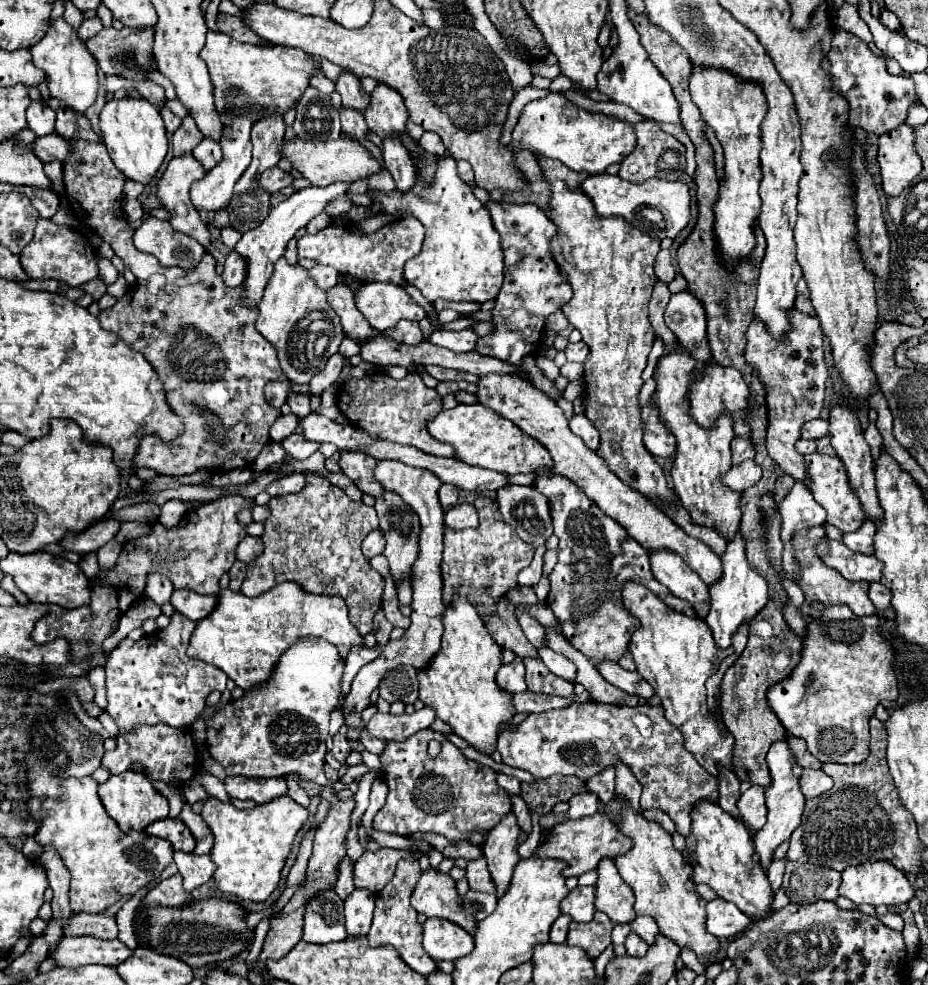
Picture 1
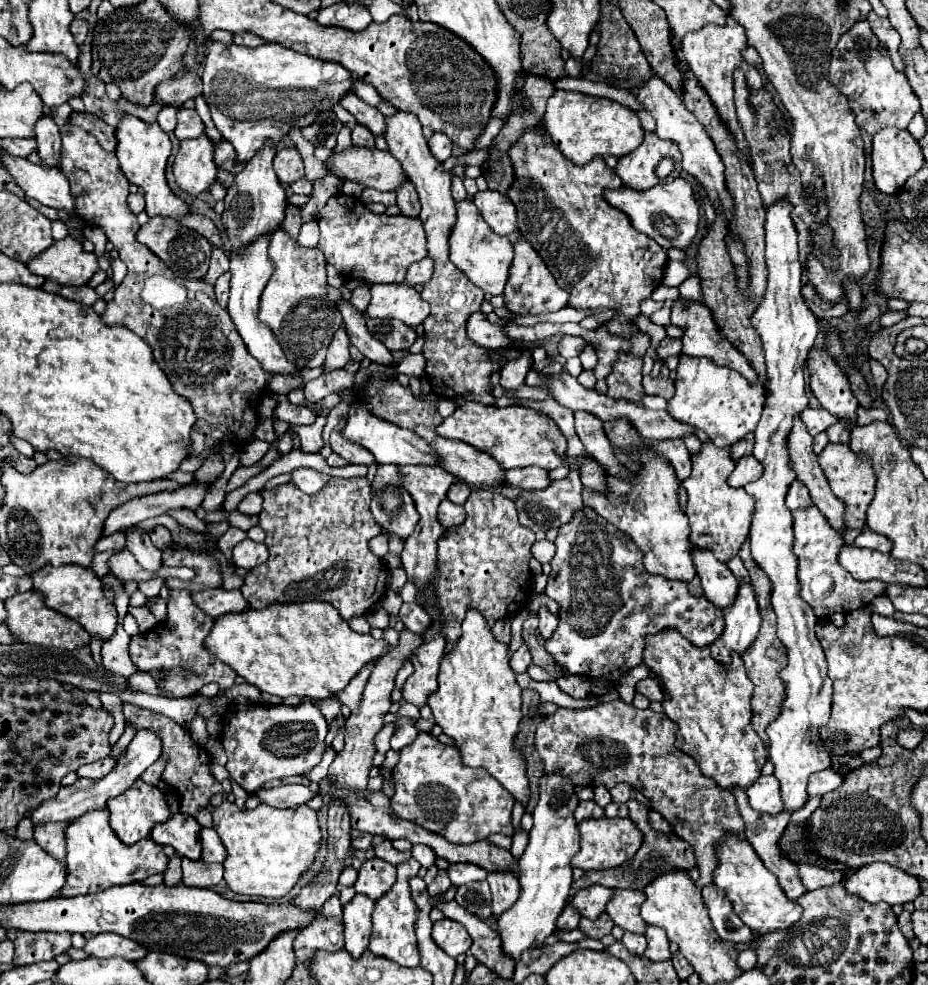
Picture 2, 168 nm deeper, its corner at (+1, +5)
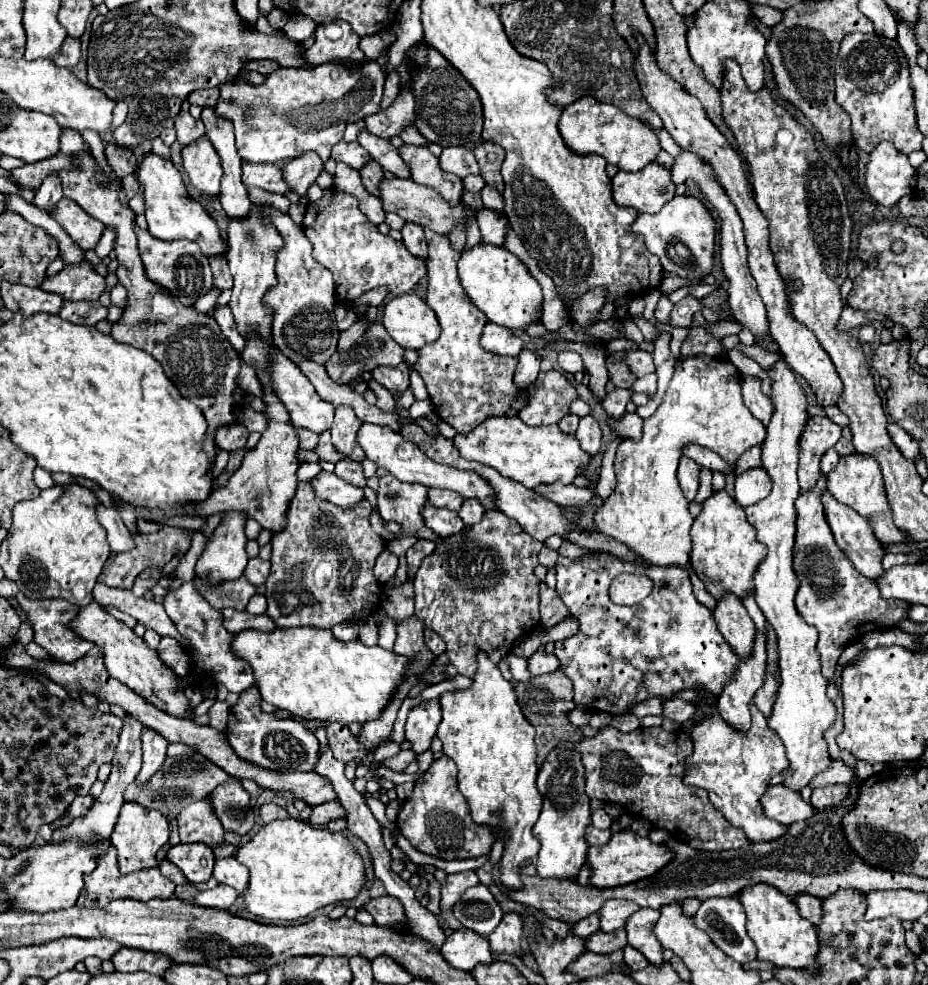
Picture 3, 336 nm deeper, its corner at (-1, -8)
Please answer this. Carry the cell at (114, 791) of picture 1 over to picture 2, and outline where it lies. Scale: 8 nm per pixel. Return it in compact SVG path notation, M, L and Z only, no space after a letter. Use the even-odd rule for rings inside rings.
M141 778L129 790L125 790L125 794L111 798L107 802L107 810L111 814L111 828L117 834L117 838L121 838L121 842L125 842L125 846L133 846L139 840L149 838L151 828L155 824L163 824L171 818L165 794L151 784L145 784Z

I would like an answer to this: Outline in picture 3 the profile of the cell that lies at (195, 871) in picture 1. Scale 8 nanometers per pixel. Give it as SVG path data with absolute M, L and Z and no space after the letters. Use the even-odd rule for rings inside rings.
M217 885L207 891L199 891L195 895L195 903L201 907L217 907L217 909L227 909L233 901L237 899L237 891L227 885Z

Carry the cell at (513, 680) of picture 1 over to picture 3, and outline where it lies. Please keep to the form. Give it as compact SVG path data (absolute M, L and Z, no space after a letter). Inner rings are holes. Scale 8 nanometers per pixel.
M535 651L529 659L529 671L531 675L545 675L545 673L553 673L559 669L559 661L555 655L547 655L545 651Z

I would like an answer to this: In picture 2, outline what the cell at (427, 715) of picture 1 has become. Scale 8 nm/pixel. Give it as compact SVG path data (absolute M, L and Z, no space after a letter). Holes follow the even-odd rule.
M397 718L397 724L399 724L399 728L391 738L391 748L393 750L401 750L409 742L413 742L417 738L417 734L419 734L419 730L415 728L411 718Z

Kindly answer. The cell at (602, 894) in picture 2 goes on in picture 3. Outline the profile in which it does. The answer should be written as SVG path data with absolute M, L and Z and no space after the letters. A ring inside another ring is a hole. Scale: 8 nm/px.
M611 899L607 903L603 903L601 911L599 911L599 921L601 921L601 931L609 933L615 929L625 927L625 921L631 913L635 913L639 909L637 903L629 903L623 899Z

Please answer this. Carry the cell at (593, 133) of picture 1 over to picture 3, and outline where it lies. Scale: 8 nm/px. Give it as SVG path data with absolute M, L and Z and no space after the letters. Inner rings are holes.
M581 97L561 111L559 131L565 145L577 155L599 155L607 163L617 165L623 171L639 171L647 163L655 161L661 145L655 131L635 117L619 111L615 105L601 103L595 97Z

